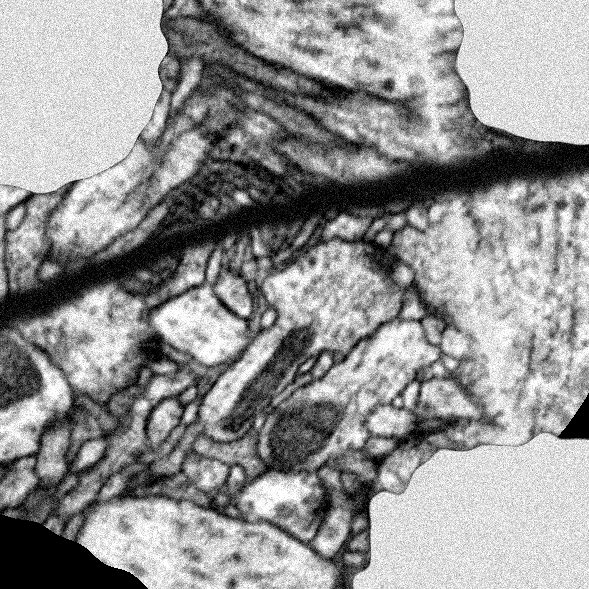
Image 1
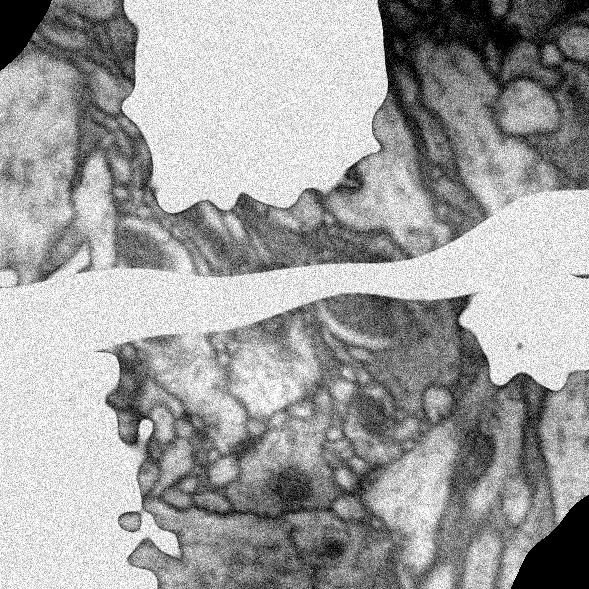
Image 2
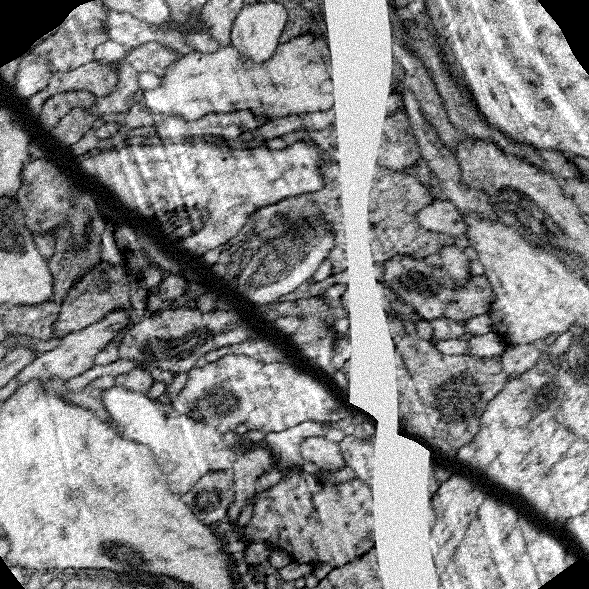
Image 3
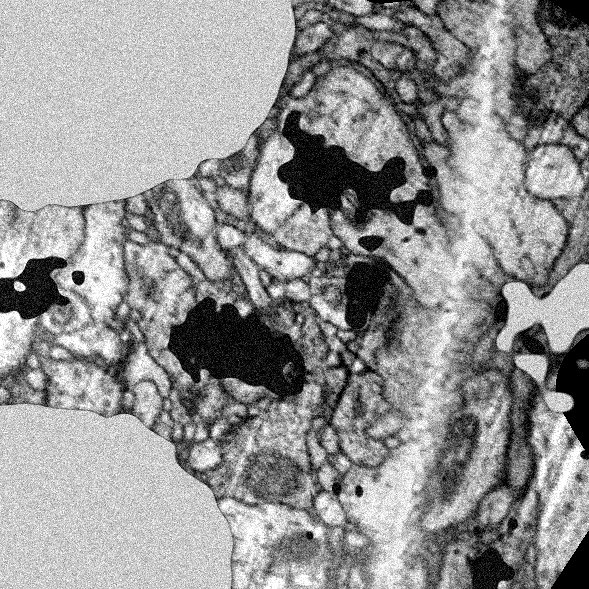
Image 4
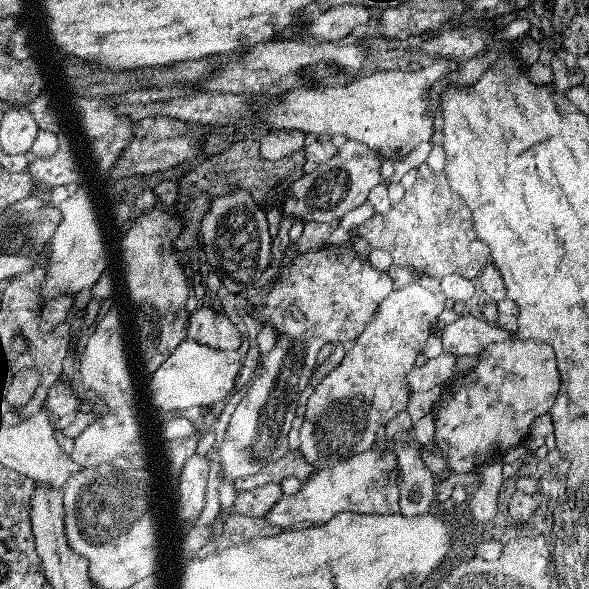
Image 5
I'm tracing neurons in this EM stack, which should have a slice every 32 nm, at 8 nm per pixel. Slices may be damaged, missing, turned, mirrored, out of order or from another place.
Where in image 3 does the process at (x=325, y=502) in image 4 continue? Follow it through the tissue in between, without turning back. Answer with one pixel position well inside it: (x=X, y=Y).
(x=516, y=361)

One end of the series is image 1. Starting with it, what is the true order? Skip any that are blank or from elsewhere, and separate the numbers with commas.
1, 5, 2, 3, 4

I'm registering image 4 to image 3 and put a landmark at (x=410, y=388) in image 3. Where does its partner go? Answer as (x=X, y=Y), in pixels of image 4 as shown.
(x=262, y=430)

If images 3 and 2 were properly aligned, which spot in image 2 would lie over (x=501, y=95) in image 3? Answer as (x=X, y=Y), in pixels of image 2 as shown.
(x=574, y=405)

